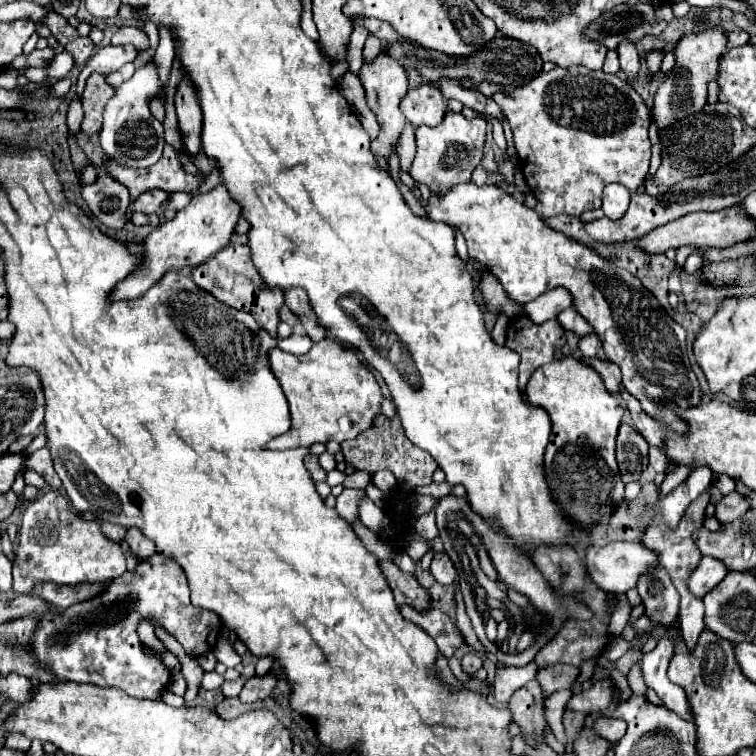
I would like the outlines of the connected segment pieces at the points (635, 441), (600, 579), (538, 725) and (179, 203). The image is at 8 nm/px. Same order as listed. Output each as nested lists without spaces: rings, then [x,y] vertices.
[[[628,423],[620,425],[618,441],[616,441],[616,459],[624,483],[638,481],[642,471],[648,467],[648,443]]]
[[[608,543],[604,547],[596,545],[586,547],[588,575],[606,593],[626,593],[628,589],[636,587],[636,581],[642,575],[642,571],[648,571],[654,565],[658,565],[656,553],[652,553],[642,543]]]
[[[536,679],[528,681],[512,695],[510,709],[514,723],[518,723],[524,731],[526,743],[530,745],[540,743],[544,739],[542,729],[546,727],[546,719],[544,719],[544,695]]]
[[[174,193],[174,195],[170,197],[170,201],[168,201],[168,207],[166,207],[166,211],[164,211],[164,217],[166,217],[166,219],[172,219],[172,217],[176,215],[176,211],[180,211],[190,199],[192,199],[190,193]]]

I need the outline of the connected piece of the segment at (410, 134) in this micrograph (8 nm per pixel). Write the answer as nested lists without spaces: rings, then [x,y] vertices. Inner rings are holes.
[[[406,123],[402,135],[400,135],[400,143],[396,147],[396,153],[400,157],[400,167],[402,171],[410,171],[412,159],[414,159],[414,151],[416,151],[416,143],[414,143],[414,127],[410,123]]]

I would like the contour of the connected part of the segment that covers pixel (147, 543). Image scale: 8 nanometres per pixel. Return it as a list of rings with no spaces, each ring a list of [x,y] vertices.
[[[130,527],[130,529],[128,529],[128,533],[126,533],[126,543],[130,545],[132,553],[138,555],[140,559],[146,559],[146,557],[150,557],[150,555],[156,553],[154,543],[152,543],[150,539],[146,539],[136,527]]]

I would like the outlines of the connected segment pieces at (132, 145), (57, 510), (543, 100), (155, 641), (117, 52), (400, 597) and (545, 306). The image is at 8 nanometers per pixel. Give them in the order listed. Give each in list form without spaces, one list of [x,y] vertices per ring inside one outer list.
[[[154,61],[144,63],[140,69],[136,69],[132,79],[128,79],[116,89],[116,95],[106,103],[104,125],[98,135],[102,149],[110,159],[126,167],[150,167],[156,163],[156,159],[162,157],[164,127],[152,117],[148,109],[150,99],[160,91],[162,81],[158,79],[158,67],[154,65]]]
[[[56,489],[44,493],[24,509],[20,543],[14,561],[14,591],[26,595],[38,581],[62,585],[108,583],[126,571],[120,543],[110,541],[94,521],[82,519]]]
[[[582,65],[556,67],[548,73],[540,73],[524,87],[516,87],[512,93],[494,93],[492,99],[502,107],[514,135],[516,153],[522,173],[530,191],[536,195],[540,213],[544,217],[574,215],[588,209],[596,209],[602,203],[602,189],[608,183],[622,183],[630,191],[638,191],[644,183],[650,167],[650,111],[632,85],[608,75],[604,71],[592,71]]]
[[[142,621],[142,623],[140,623],[140,627],[138,627],[138,633],[140,633],[140,639],[142,639],[142,641],[144,641],[148,647],[152,647],[154,651],[162,647],[162,641],[156,637],[156,633],[154,633],[154,627],[152,627],[148,621]]]
[[[108,45],[108,47],[100,47],[96,51],[96,55],[84,65],[82,73],[78,76],[76,83],[76,93],[81,96],[85,88],[85,81],[90,73],[98,71],[98,73],[112,73],[116,69],[120,69],[124,63],[134,61],[138,57],[136,47],[132,45]]]
[[[380,561],[380,569],[382,569],[398,605],[410,605],[420,613],[430,609],[430,605],[428,605],[430,597],[428,597],[426,589],[422,589],[418,585],[414,575],[400,571],[398,565],[394,565],[394,561]]]
[[[556,287],[552,291],[542,293],[532,303],[526,303],[524,311],[534,323],[544,323],[548,319],[556,319],[558,313],[568,307],[572,307],[572,295],[568,295],[566,287]]]

